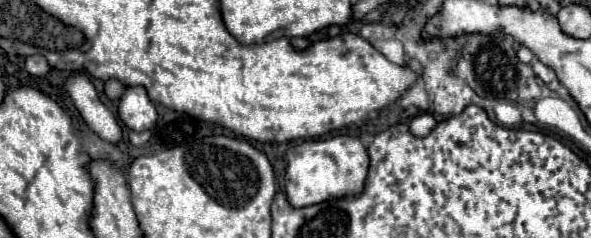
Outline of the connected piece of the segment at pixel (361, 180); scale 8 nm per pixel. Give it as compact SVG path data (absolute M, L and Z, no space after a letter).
M335 135L323 141L303 141L287 151L285 193L293 207L317 205L335 197L355 197L355 193L363 193L367 169L367 149L357 137Z

